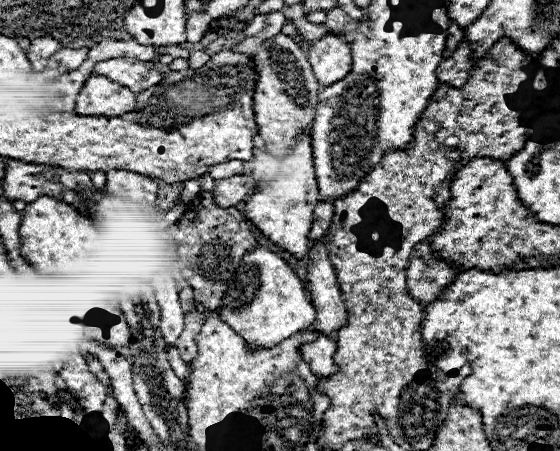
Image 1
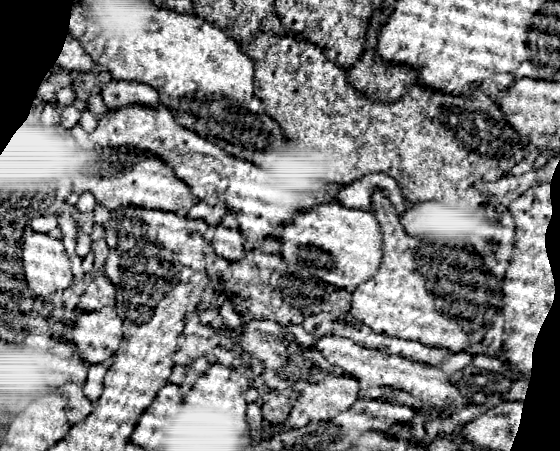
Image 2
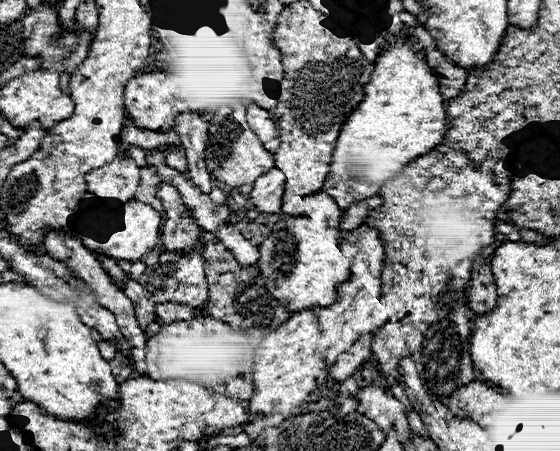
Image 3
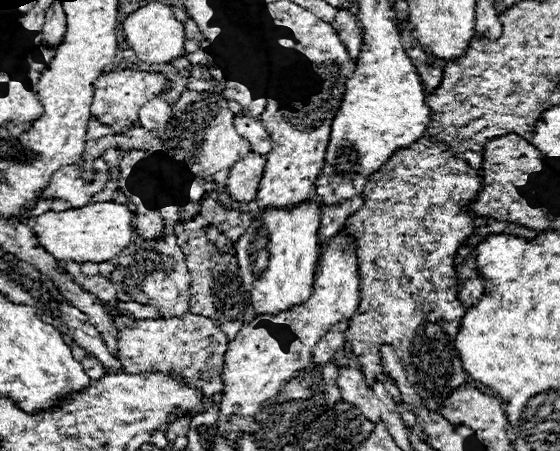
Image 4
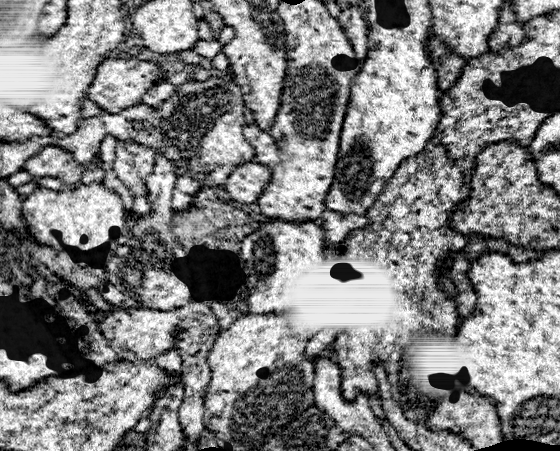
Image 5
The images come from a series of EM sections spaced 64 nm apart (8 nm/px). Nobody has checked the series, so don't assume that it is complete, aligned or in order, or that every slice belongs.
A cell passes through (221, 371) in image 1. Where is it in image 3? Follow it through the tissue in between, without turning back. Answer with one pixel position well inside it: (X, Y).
(296, 404)

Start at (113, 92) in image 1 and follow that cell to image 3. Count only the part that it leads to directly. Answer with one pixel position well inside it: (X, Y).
(153, 101)

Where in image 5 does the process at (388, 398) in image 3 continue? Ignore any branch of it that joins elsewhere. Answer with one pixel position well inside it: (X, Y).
(351, 417)

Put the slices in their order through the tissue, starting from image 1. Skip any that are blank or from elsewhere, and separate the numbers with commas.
1, 2, 5, 4, 3

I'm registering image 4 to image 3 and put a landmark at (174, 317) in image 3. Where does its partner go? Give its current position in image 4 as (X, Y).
(151, 314)

